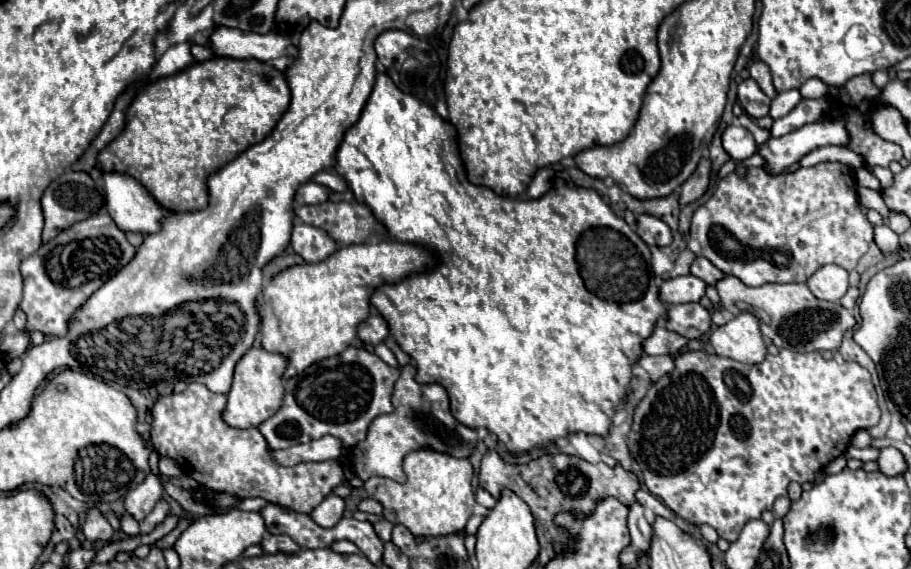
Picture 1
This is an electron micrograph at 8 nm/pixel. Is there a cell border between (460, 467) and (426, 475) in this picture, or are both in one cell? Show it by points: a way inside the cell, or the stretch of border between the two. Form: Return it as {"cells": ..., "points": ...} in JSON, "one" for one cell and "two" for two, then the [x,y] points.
{"cells":"one","points":[[443,472]]}

